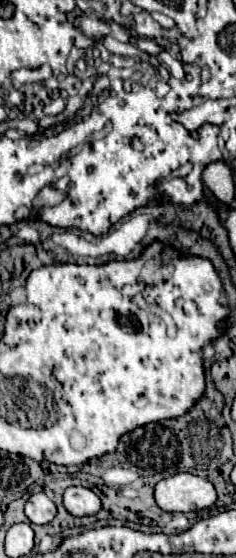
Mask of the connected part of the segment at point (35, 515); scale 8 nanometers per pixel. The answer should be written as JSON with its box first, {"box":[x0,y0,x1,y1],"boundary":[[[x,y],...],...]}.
{"box":[24,494,56,524],"boundary":[[[32,494],[24,506],[24,514],[32,524],[48,524],[56,516],[56,506],[54,502],[44,494]]]}

